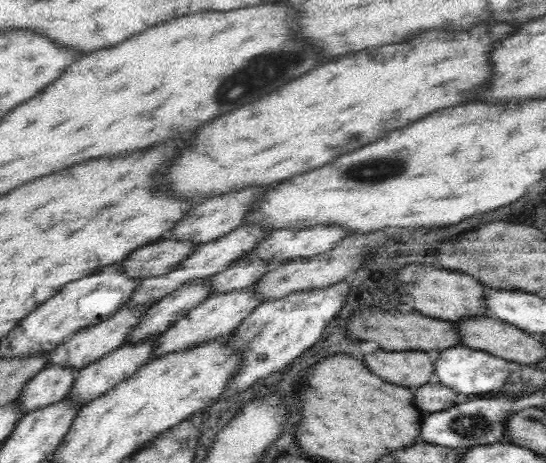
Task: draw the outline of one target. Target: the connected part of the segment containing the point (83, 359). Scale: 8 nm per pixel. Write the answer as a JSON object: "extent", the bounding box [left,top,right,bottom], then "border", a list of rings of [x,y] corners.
{"extent":[46,305,149,371],"border":[[[125,305],[120,307],[112,317],[109,317],[105,322],[97,325],[81,329],[72,336],[69,336],[61,345],[58,345],[53,351],[47,354],[46,367],[66,367],[73,371],[83,369],[95,361],[99,361],[105,355],[112,353],[117,348],[121,347],[125,336],[129,333],[133,324],[141,319],[141,314],[149,307],[133,307]]]}

